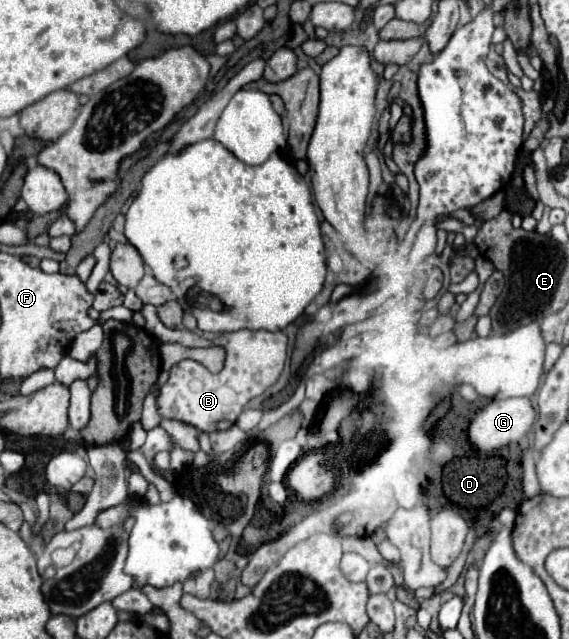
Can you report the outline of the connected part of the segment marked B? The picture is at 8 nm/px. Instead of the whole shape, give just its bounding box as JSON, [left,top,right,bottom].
[142,305,288,433]

